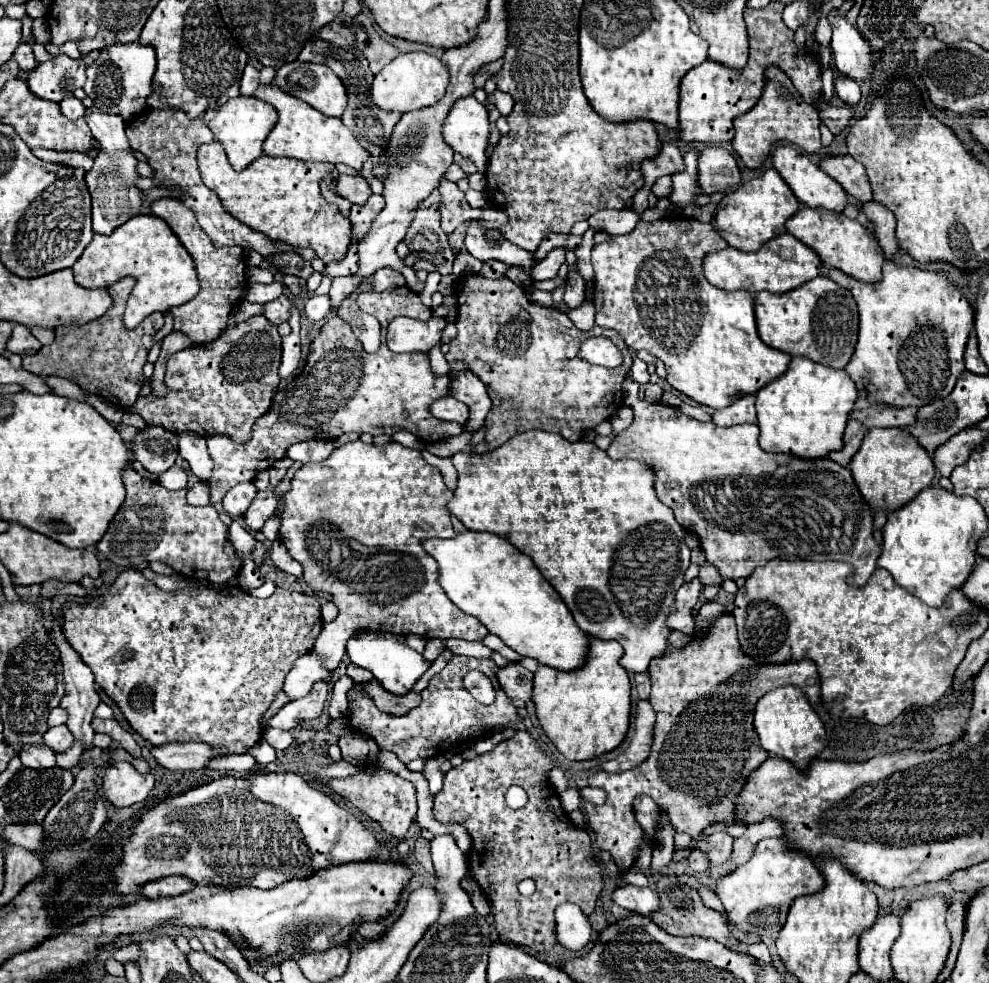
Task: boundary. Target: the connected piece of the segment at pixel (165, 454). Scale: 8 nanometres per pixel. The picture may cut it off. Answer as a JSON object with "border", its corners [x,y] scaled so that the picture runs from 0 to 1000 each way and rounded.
{"border":[[[149,433],[143,437],[132,452],[137,468],[145,472],[149,480],[165,482],[177,472],[179,466],[179,444],[161,433]]]}

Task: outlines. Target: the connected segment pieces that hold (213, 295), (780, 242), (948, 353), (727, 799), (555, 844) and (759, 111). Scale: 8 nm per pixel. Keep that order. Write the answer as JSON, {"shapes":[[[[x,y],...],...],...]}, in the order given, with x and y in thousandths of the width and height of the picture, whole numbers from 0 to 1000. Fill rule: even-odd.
{"shapes":[[[[161,201],[161,203],[157,203],[157,208],[153,208],[153,216],[157,220],[165,222],[173,230],[173,234],[179,238],[183,248],[195,260],[195,267],[197,267],[197,273],[199,273],[199,283],[203,287],[203,295],[197,303],[193,303],[191,307],[187,307],[183,311],[173,313],[173,319],[177,323],[177,336],[189,340],[199,350],[215,348],[223,340],[223,336],[228,336],[234,315],[242,309],[244,299],[250,293],[248,254],[242,252],[242,250],[217,252],[217,248],[213,248],[213,242],[199,228],[197,218],[179,201]]],[[[792,236],[784,242],[780,242],[765,256],[759,256],[759,258],[737,250],[733,254],[715,258],[711,264],[713,283],[721,291],[731,293],[731,295],[755,295],[759,299],[769,297],[769,295],[778,295],[784,299],[798,297],[798,295],[806,293],[808,289],[814,289],[816,285],[828,281],[830,273],[832,273],[832,267],[828,262],[828,258],[822,252],[814,250],[804,240],[800,240],[798,236]]],[[[895,267],[893,269],[893,285],[889,287],[883,287],[883,289],[877,289],[877,287],[871,287],[871,285],[865,285],[862,281],[856,281],[854,277],[846,275],[846,273],[838,273],[836,275],[836,281],[846,287],[848,291],[860,295],[867,311],[869,311],[869,344],[867,344],[867,352],[865,352],[865,358],[856,370],[856,378],[858,383],[862,385],[867,397],[869,397],[869,405],[875,407],[875,411],[885,411],[885,409],[895,409],[895,411],[901,411],[901,413],[935,413],[935,411],[941,411],[945,407],[951,407],[956,405],[964,395],[966,395],[966,389],[968,389],[968,383],[976,376],[976,370],[974,370],[974,360],[976,360],[976,350],[978,350],[978,344],[980,344],[980,338],[984,334],[984,315],[976,303],[976,299],[968,293],[968,289],[964,289],[960,285],[958,279],[953,277],[943,277],[943,275],[931,275],[931,273],[925,273],[925,271],[911,271],[907,267]]],[[[741,625],[723,629],[717,641],[703,645],[691,659],[674,653],[670,667],[656,675],[656,686],[656,714],[664,726],[656,771],[644,781],[626,787],[600,785],[596,800],[612,804],[614,814],[610,820],[589,814],[587,822],[594,828],[594,840],[600,846],[602,861],[614,865],[628,887],[634,887],[642,879],[652,852],[640,826],[640,814],[644,810],[654,808],[660,812],[676,830],[680,844],[693,846],[701,855],[719,838],[743,836],[745,812],[757,787],[778,771],[778,765],[767,757],[759,732],[767,708],[786,698],[804,696],[822,718],[830,714],[830,692],[824,673],[814,669],[794,675],[767,675],[747,659]]],[[[523,743],[519,751],[507,755],[501,763],[486,767],[480,773],[468,775],[462,781],[456,781],[450,787],[448,804],[440,810],[438,820],[438,828],[444,836],[464,836],[476,848],[478,863],[474,869],[474,883],[488,907],[492,909],[492,916],[496,918],[507,956],[519,960],[533,960],[541,966],[557,966],[557,960],[563,958],[559,928],[565,920],[579,918],[589,924],[592,930],[598,930],[602,924],[602,916],[610,903],[610,883],[600,871],[600,857],[596,846],[575,834],[573,826],[567,822],[561,802],[549,796],[549,787],[553,787],[557,781],[559,775],[541,757],[541,753],[533,745]],[[519,798],[531,802],[535,810],[535,816],[527,824],[519,824],[511,818],[511,806]],[[531,893],[539,893],[543,899],[541,909],[535,914],[529,914],[523,907],[523,899]]],[[[778,67],[774,71],[774,87],[767,104],[755,116],[749,116],[747,120],[743,120],[741,126],[743,126],[743,138],[739,146],[757,171],[767,171],[774,159],[778,157],[780,146],[786,142],[798,142],[816,155],[830,153],[830,138],[828,138],[830,122],[828,122],[826,110],[822,106],[816,106],[808,98],[800,79],[794,77],[786,67]]]]}

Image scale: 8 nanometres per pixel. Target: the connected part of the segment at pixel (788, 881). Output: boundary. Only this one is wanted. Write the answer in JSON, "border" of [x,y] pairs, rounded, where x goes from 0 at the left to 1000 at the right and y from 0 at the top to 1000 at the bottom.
{"border":[[[776,852],[769,855],[759,873],[749,879],[749,883],[743,883],[743,887],[727,891],[723,899],[723,909],[733,922],[733,928],[737,932],[737,938],[745,942],[745,946],[753,950],[765,950],[765,952],[786,952],[788,946],[794,940],[796,928],[800,918],[806,911],[822,909],[832,903],[832,891],[828,883],[822,879],[822,875],[796,861],[796,852]]]}

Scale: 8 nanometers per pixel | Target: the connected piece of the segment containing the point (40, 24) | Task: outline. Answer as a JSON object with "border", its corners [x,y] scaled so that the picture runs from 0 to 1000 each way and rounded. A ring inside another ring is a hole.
{"border":[[[35,18],[33,20],[33,37],[39,45],[48,47],[50,43],[50,37],[48,37],[48,20],[46,18]]]}

